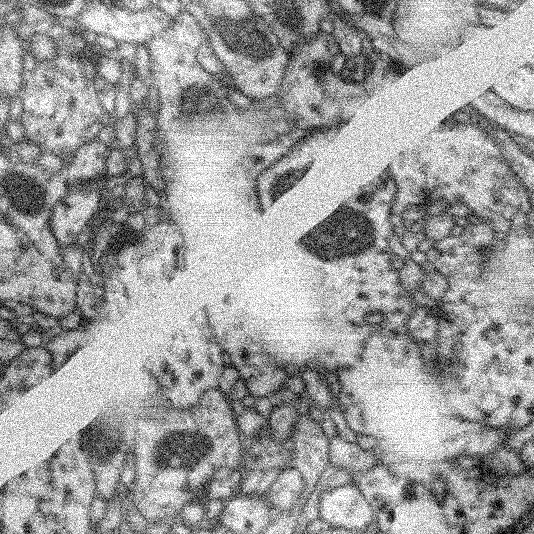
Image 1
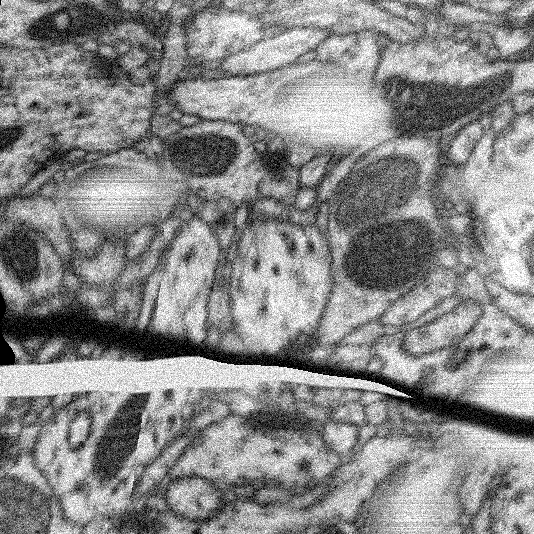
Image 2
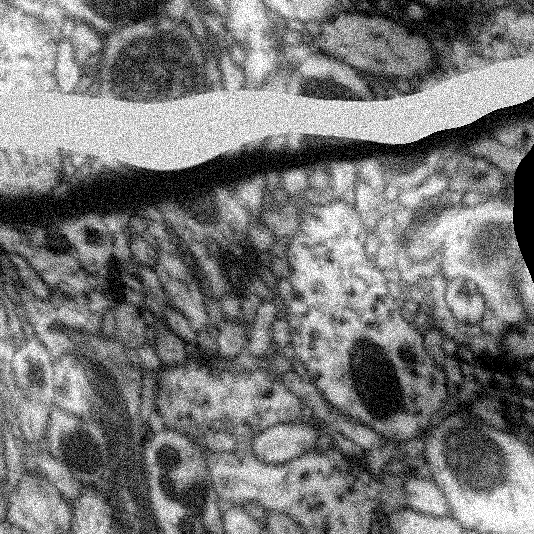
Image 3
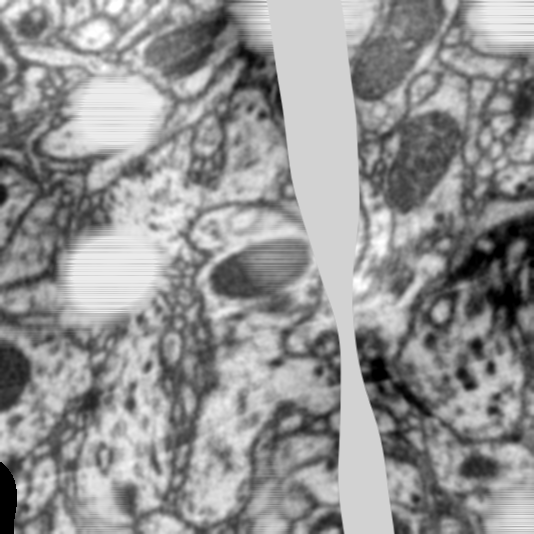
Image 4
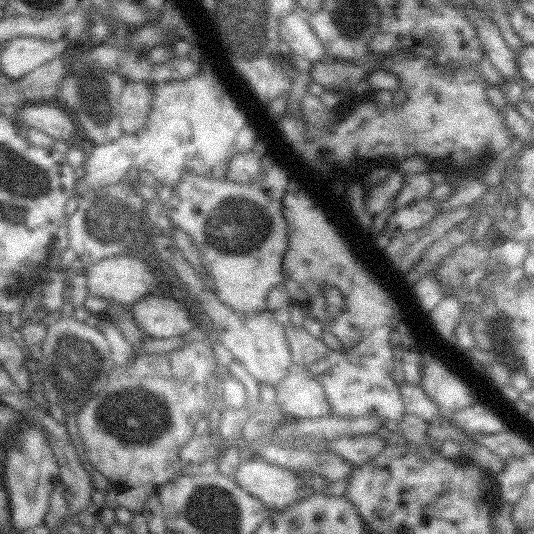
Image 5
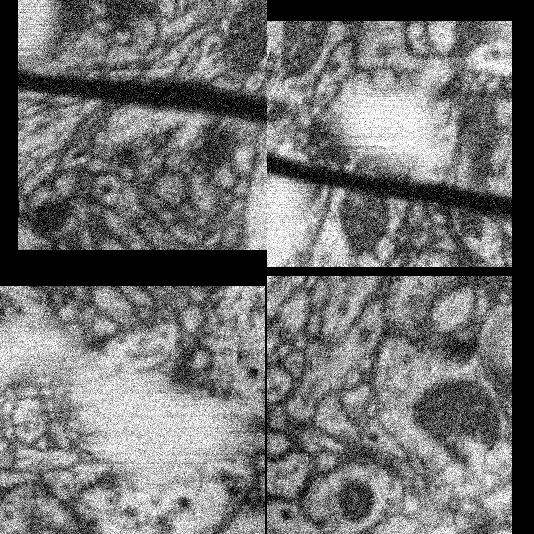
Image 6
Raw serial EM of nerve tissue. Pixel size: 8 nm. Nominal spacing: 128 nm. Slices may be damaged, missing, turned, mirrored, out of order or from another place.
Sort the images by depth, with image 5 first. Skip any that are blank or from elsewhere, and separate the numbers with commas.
5, 6, 1, 4, 3, 2

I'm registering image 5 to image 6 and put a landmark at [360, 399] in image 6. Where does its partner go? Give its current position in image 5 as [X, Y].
[228, 383]

